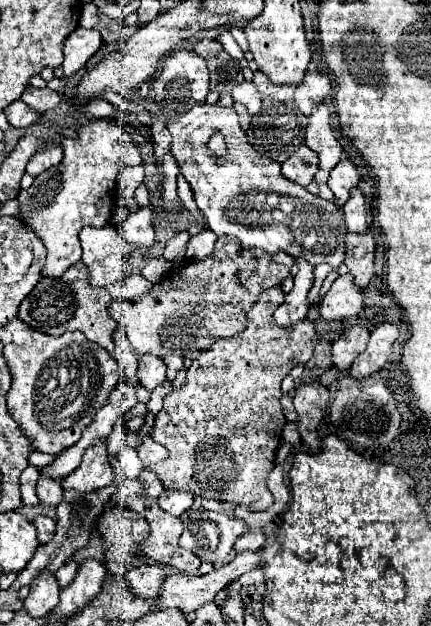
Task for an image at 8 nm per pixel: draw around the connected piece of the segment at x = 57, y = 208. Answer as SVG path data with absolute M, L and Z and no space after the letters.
M101 118L101 120L89 120L87 124L77 126L77 138L75 140L61 140L63 146L63 160L49 168L47 172L39 174L31 188L21 190L17 200L21 206L21 220L35 230L39 238L43 238L43 244L47 244L47 264L43 268L43 276L59 276L69 266L77 264L81 260L81 244L79 244L79 230L83 226L105 226L111 222L115 206L117 206L117 178L121 168L125 166L137 166L141 164L139 148L133 144L131 134L123 132L121 126L115 122Z

